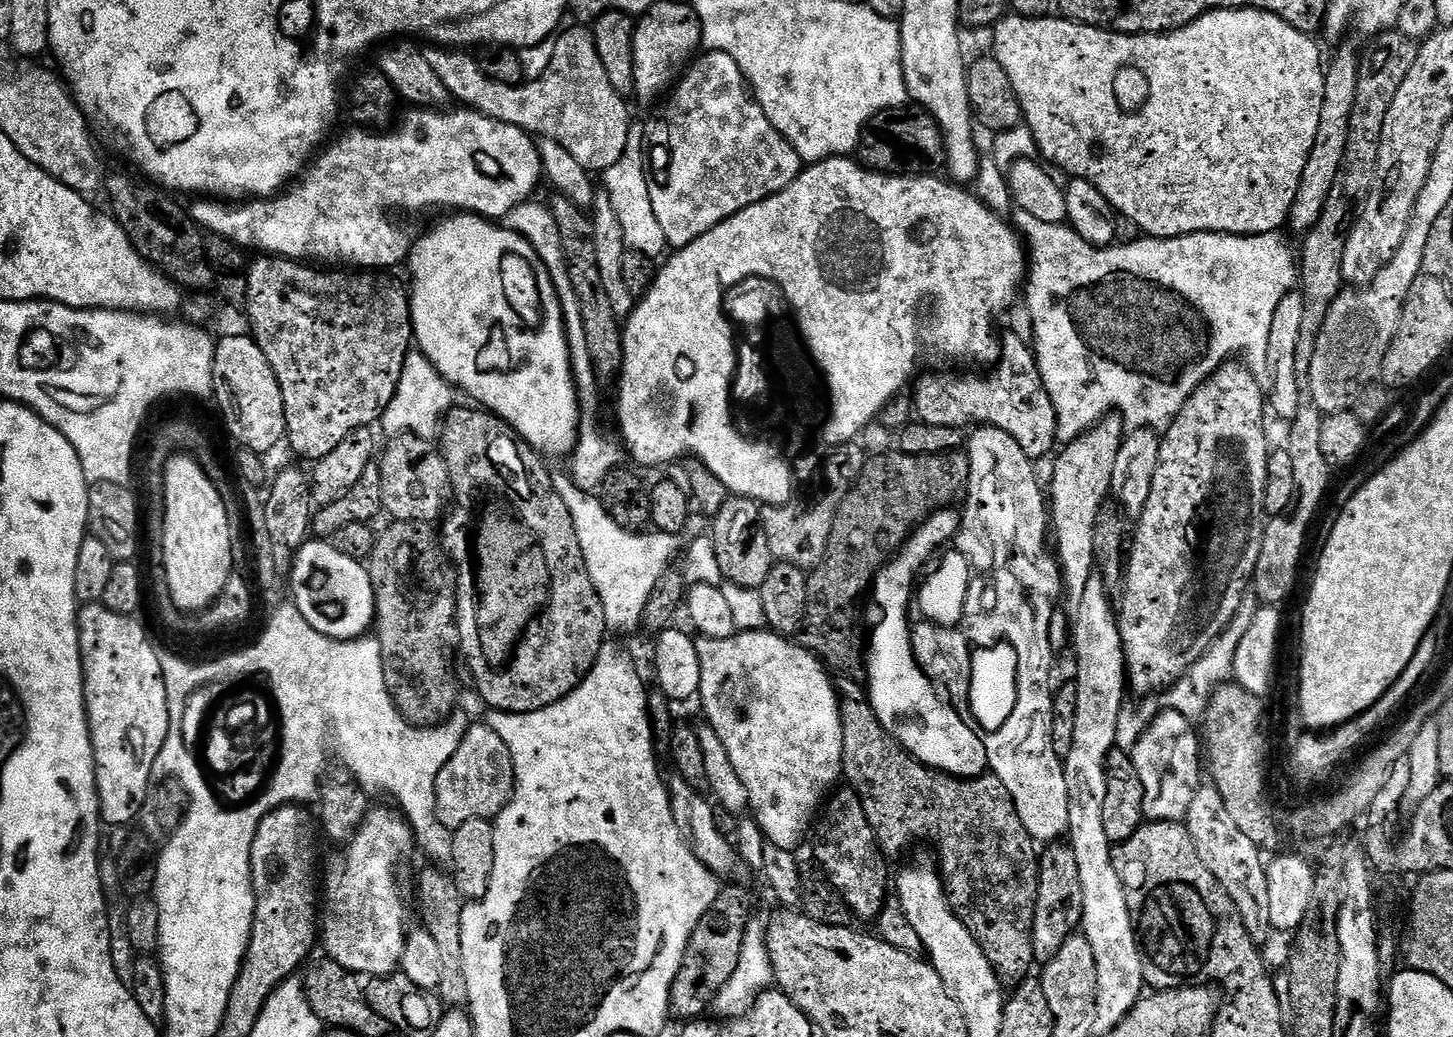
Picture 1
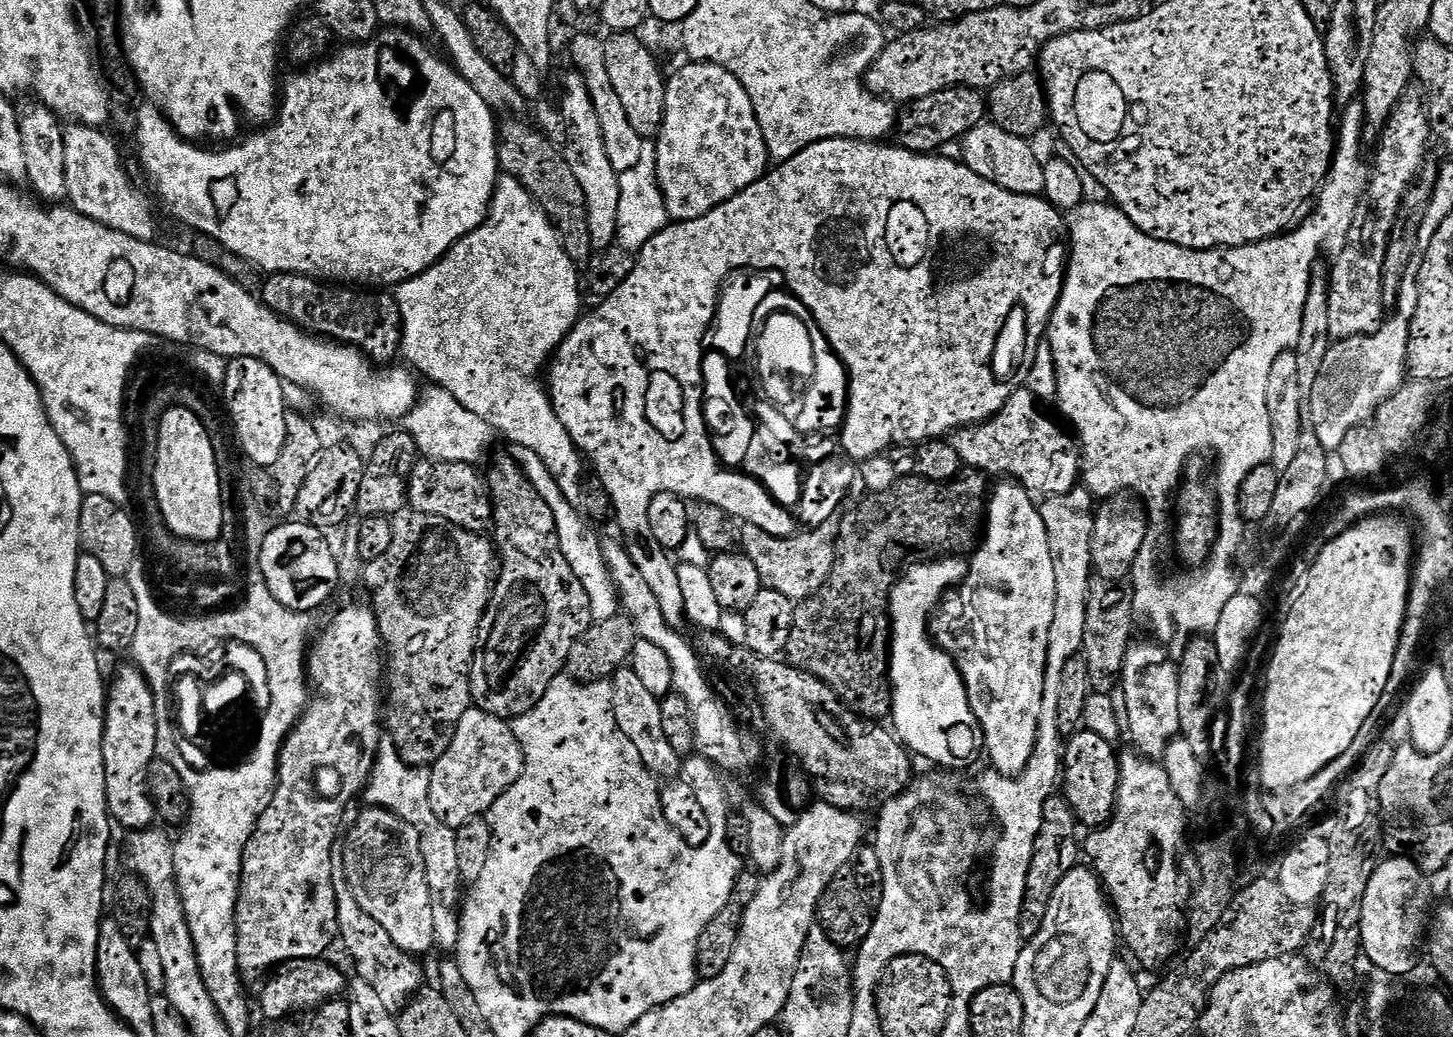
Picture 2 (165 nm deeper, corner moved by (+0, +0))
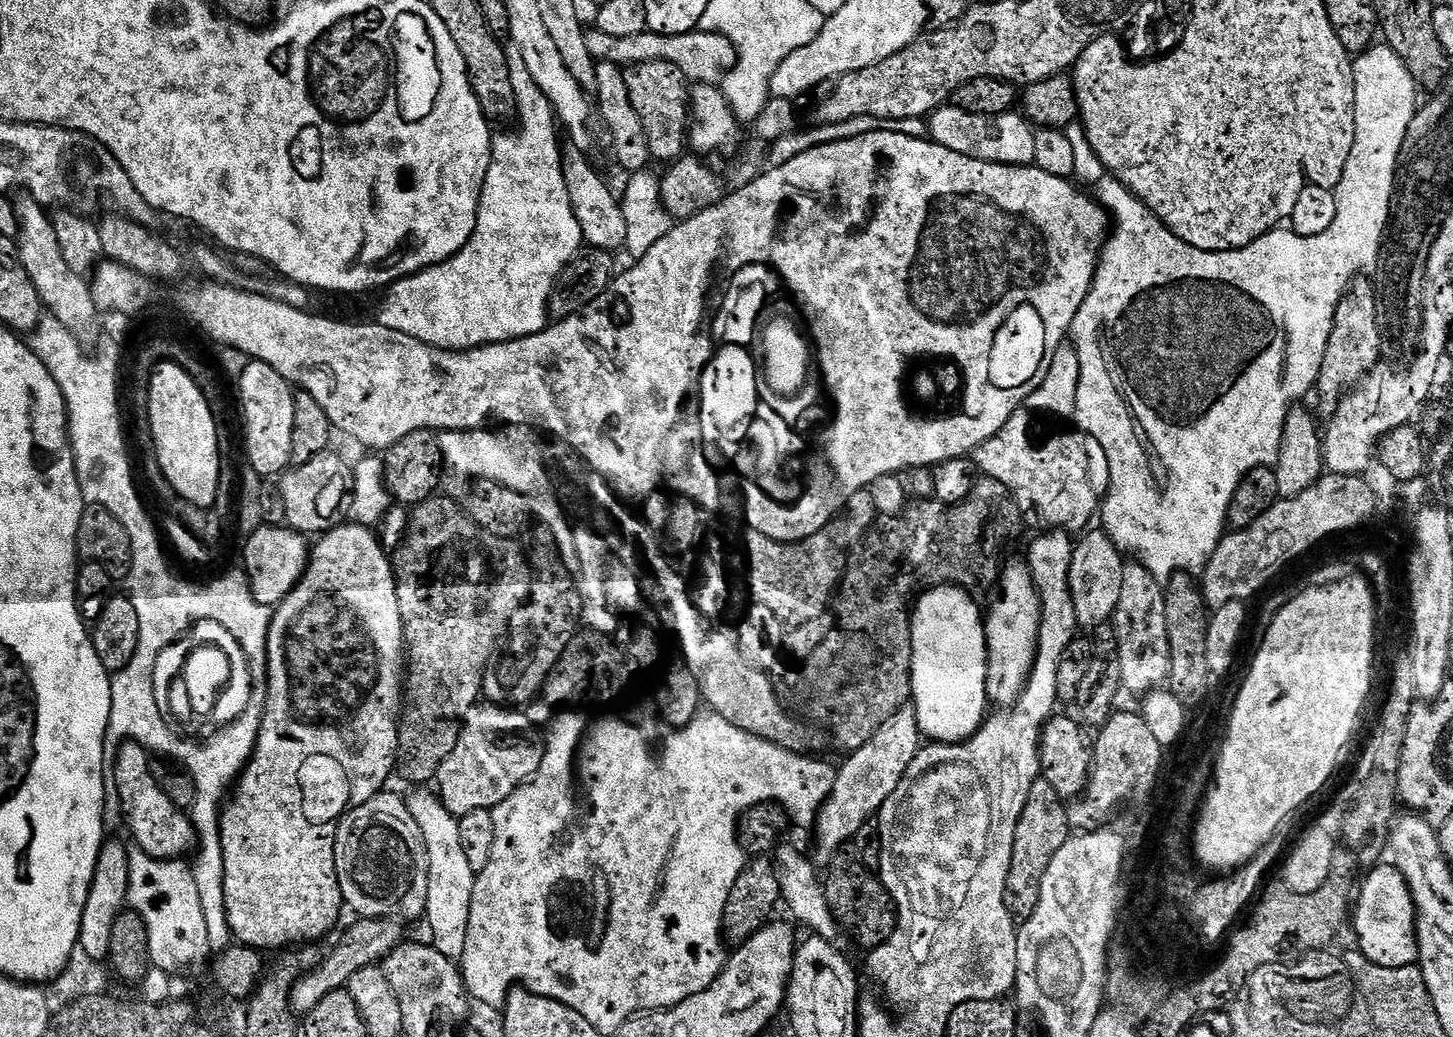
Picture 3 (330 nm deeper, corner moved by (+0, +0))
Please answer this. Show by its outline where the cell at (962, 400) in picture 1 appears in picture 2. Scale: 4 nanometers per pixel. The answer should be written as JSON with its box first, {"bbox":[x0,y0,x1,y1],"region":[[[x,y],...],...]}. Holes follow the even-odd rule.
{"bbox":[950,387,1082,498],"region":[[[1026,387],[1014,393],[1002,406],[1002,410],[980,424],[970,424],[967,428],[958,428],[951,433],[950,443],[962,458],[965,466],[972,470],[979,470],[991,474],[996,478],[1011,478],[1031,492],[1036,498],[1049,498],[1066,495],[1077,487],[1082,476],[1082,452],[1077,441],[1071,435],[1067,436],[1050,417],[1044,416],[1041,401]]]}

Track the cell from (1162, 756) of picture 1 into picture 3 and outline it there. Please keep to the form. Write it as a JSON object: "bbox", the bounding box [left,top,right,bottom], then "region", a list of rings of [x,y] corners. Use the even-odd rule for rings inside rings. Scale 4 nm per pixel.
{"bbox":[1110,562,1172,694],"region":[[[1130,562],[1124,567],[1122,598],[1118,598],[1110,627],[1116,634],[1118,658],[1122,662],[1123,691],[1147,694],[1159,689],[1169,679],[1172,670],[1170,642],[1166,638],[1164,585],[1156,582],[1139,562]]]}

